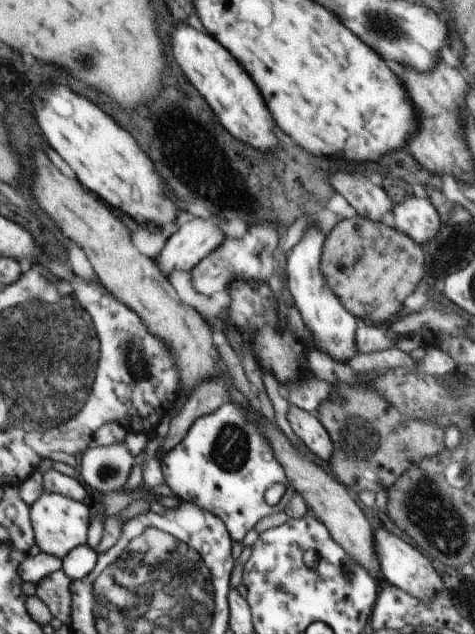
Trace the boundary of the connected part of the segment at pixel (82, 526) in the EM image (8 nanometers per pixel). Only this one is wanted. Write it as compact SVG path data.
M42 491L29 507L29 520L33 531L33 543L38 549L49 556L61 560L68 551L86 543L88 529L88 507L76 503L72 498L60 494L49 494Z

